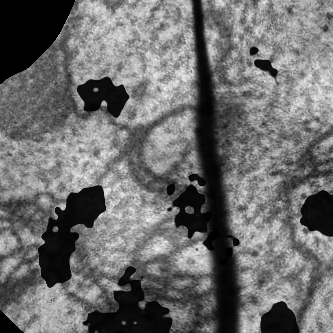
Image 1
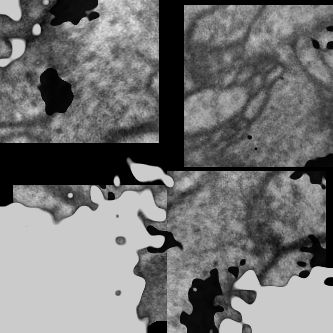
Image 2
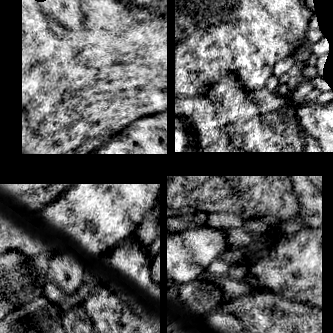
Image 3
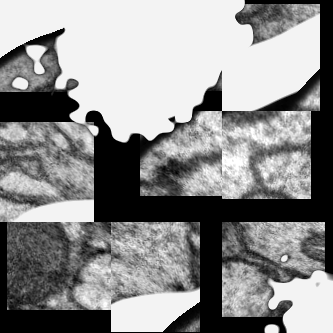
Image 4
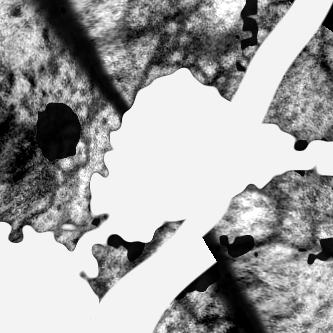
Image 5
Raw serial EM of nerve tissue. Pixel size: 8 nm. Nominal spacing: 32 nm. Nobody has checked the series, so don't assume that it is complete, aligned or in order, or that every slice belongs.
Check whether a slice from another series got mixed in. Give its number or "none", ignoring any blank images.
4

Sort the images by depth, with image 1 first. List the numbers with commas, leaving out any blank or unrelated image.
1, 2, 3, 5

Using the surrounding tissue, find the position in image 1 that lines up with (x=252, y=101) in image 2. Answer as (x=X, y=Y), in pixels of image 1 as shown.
(x=161, y=250)

